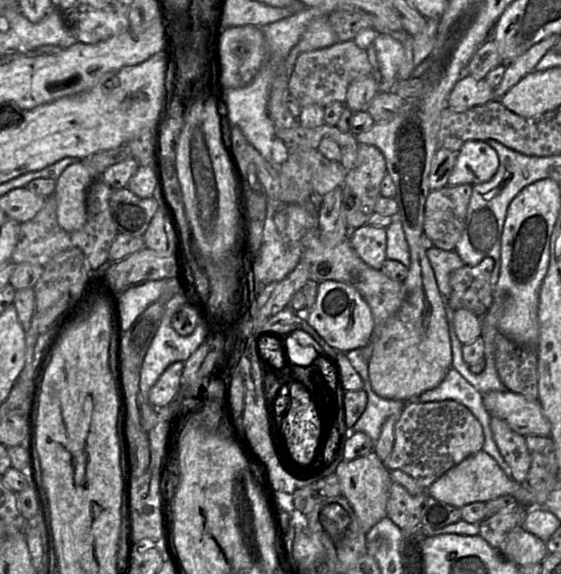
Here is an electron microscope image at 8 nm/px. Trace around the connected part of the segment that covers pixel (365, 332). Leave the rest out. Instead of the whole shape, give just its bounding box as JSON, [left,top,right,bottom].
[307,280,374,353]

